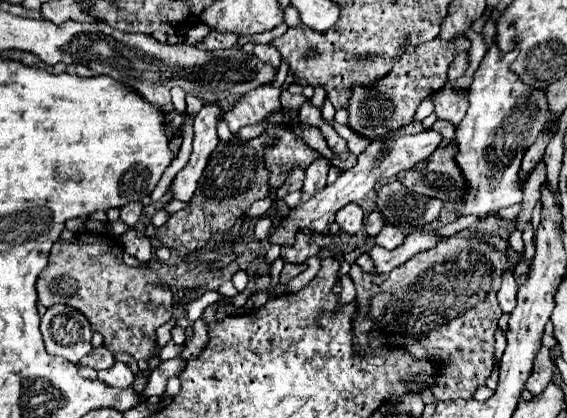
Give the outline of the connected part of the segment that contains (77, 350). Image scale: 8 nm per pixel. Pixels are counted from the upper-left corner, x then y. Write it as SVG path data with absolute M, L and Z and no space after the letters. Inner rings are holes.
M55 304L41 318L41 334L45 348L53 356L61 356L71 364L79 364L91 352L91 324L89 320L65 304Z

